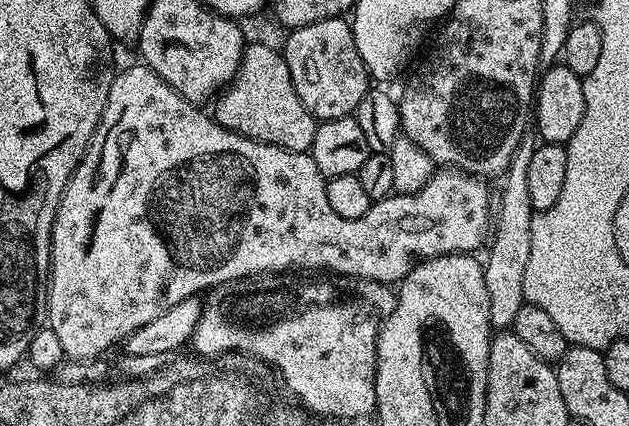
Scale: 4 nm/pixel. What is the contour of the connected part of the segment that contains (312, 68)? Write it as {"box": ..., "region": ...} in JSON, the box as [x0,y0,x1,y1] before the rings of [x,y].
{"box":[281,18,369,119],"region":[[[346,18],[313,21],[304,27],[296,27],[281,46],[281,54],[285,65],[289,65],[289,77],[293,77],[293,89],[297,89],[297,97],[301,97],[301,105],[315,118],[340,119],[346,115],[354,115],[361,105],[361,97],[369,89],[369,76],[365,69],[365,61],[361,61],[361,53],[357,53],[357,41],[353,41],[350,22]]]}

